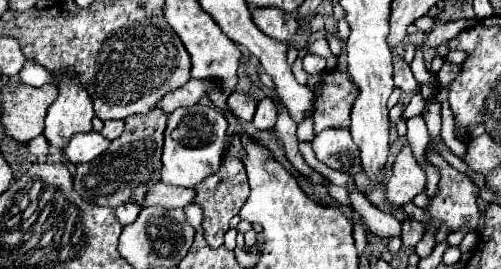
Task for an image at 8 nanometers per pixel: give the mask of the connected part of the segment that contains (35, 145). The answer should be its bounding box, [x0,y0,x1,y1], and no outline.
[26,134,50,158]

